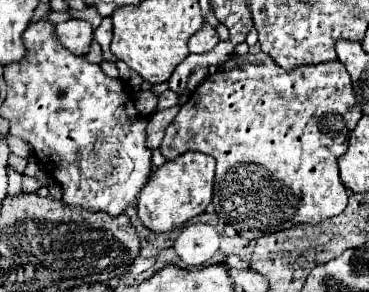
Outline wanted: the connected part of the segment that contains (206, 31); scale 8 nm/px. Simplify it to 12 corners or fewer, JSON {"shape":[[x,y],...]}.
{"shape":[[204,24],[190,38],[192,54],[206,54],[218,42],[216,30]]}

